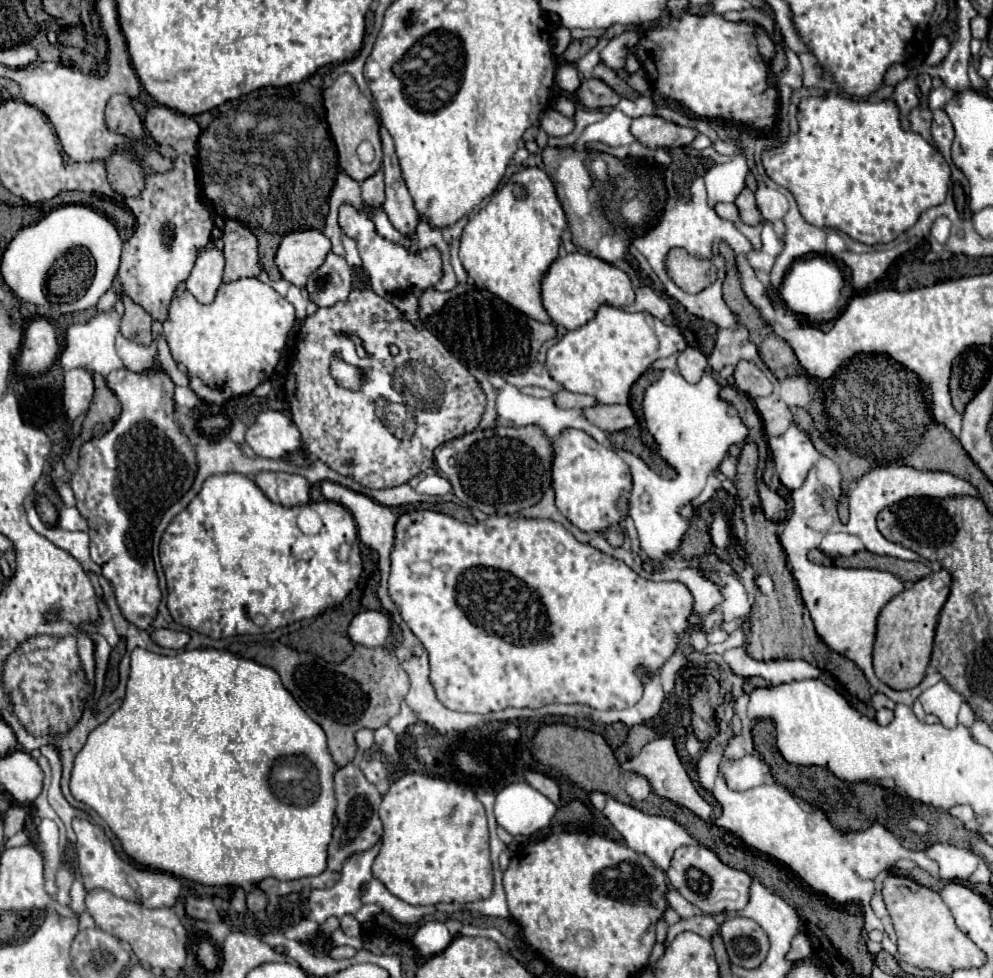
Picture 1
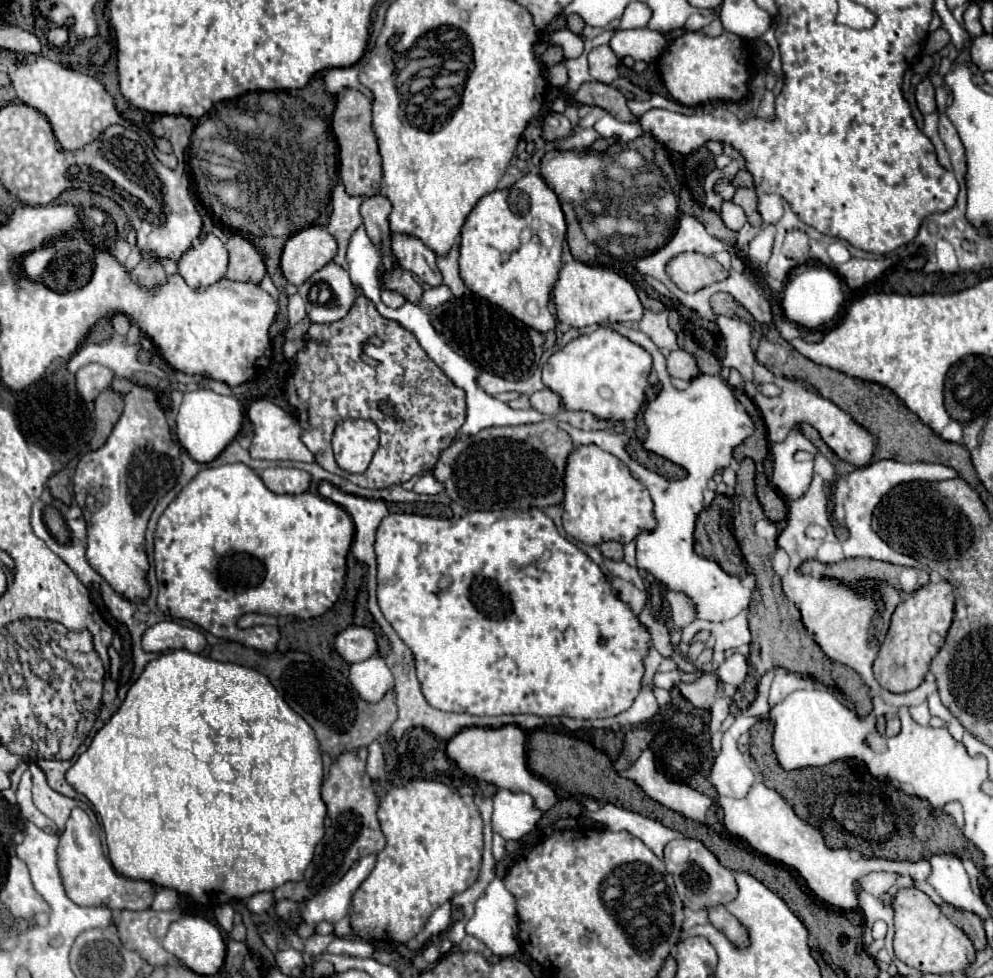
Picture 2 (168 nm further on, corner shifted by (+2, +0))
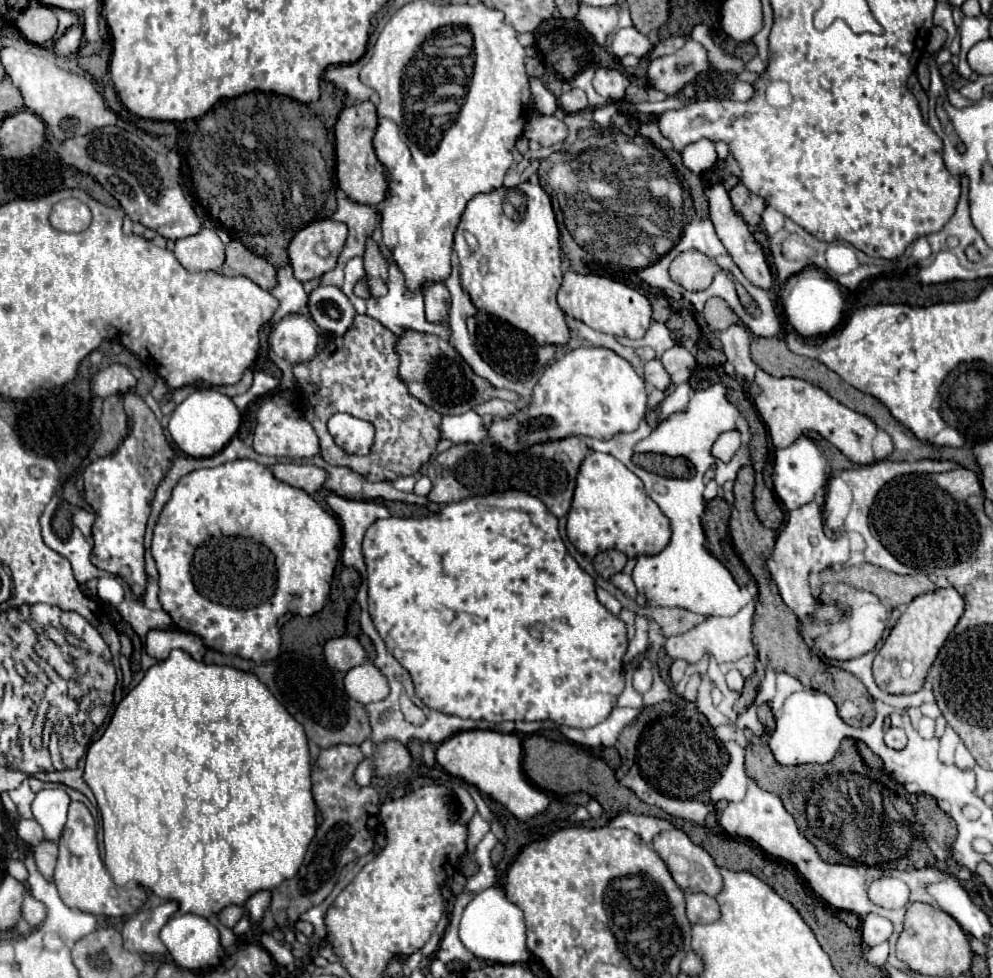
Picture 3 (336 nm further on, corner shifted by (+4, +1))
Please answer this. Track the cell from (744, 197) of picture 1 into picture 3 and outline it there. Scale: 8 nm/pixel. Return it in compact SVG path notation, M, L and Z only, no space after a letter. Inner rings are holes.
M738 183L730 191L730 199L732 199L734 207L744 215L744 219L746 219L746 223L750 227L758 227L760 225L760 213L764 211L764 199L760 199L752 191L748 191L742 183Z

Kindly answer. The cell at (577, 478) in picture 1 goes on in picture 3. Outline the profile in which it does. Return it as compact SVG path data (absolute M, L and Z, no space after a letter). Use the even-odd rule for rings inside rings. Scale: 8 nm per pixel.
M590 451L580 465L566 533L570 543L584 555L594 557L606 549L624 551L628 557L662 551L670 539L668 517L648 499L644 483L616 457Z

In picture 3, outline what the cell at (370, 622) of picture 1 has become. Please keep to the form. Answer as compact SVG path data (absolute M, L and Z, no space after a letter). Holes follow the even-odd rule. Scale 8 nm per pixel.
M336 637L336 639L326 641L324 657L332 669L348 671L348 669L364 663L366 653L356 637Z

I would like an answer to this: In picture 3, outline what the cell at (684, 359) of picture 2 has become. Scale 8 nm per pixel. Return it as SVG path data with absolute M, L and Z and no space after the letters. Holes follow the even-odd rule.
M652 359L652 361L646 363L646 367L644 367L644 379L650 385L654 385L656 389L662 389L662 391L670 385L670 375L666 373L666 369L664 369L664 365L662 365L660 359Z

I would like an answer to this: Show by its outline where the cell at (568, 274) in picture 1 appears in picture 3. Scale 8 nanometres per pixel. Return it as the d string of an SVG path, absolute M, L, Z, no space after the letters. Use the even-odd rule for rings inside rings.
M572 269L564 273L562 285L558 289L558 305L568 317L582 321L596 331L604 331L618 337L640 339L648 331L652 321L652 307L648 299L636 289L602 275L580 275Z

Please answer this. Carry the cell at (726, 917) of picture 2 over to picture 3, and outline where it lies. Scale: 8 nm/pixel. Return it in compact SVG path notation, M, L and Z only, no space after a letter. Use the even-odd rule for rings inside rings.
M686 893L686 913L690 923L714 923L720 919L720 905L714 897Z

